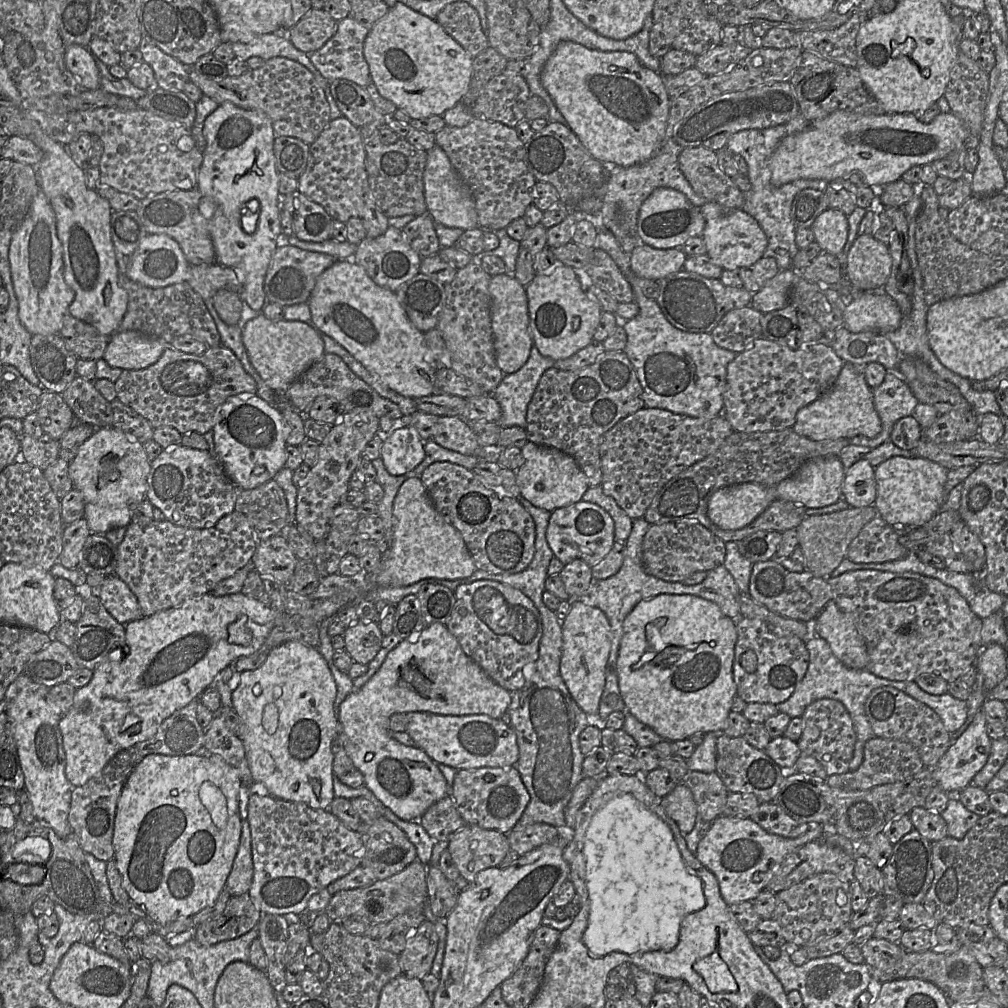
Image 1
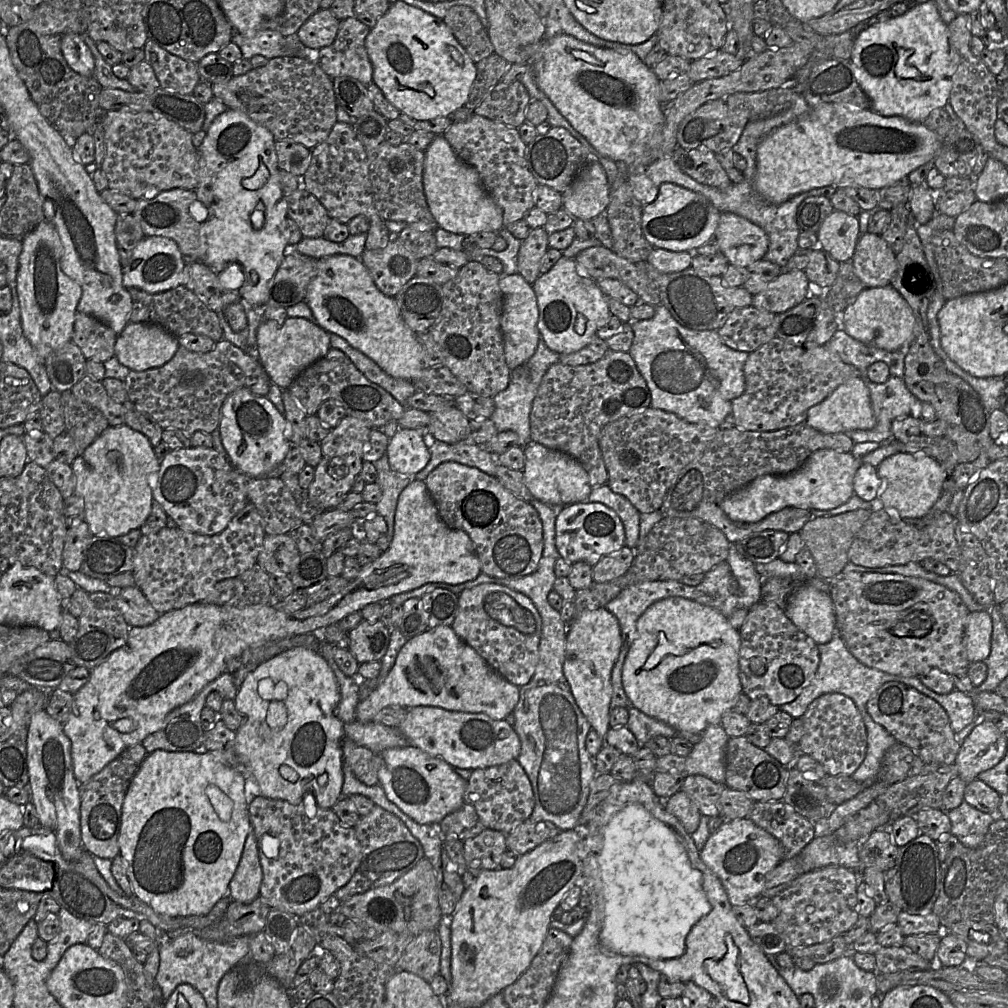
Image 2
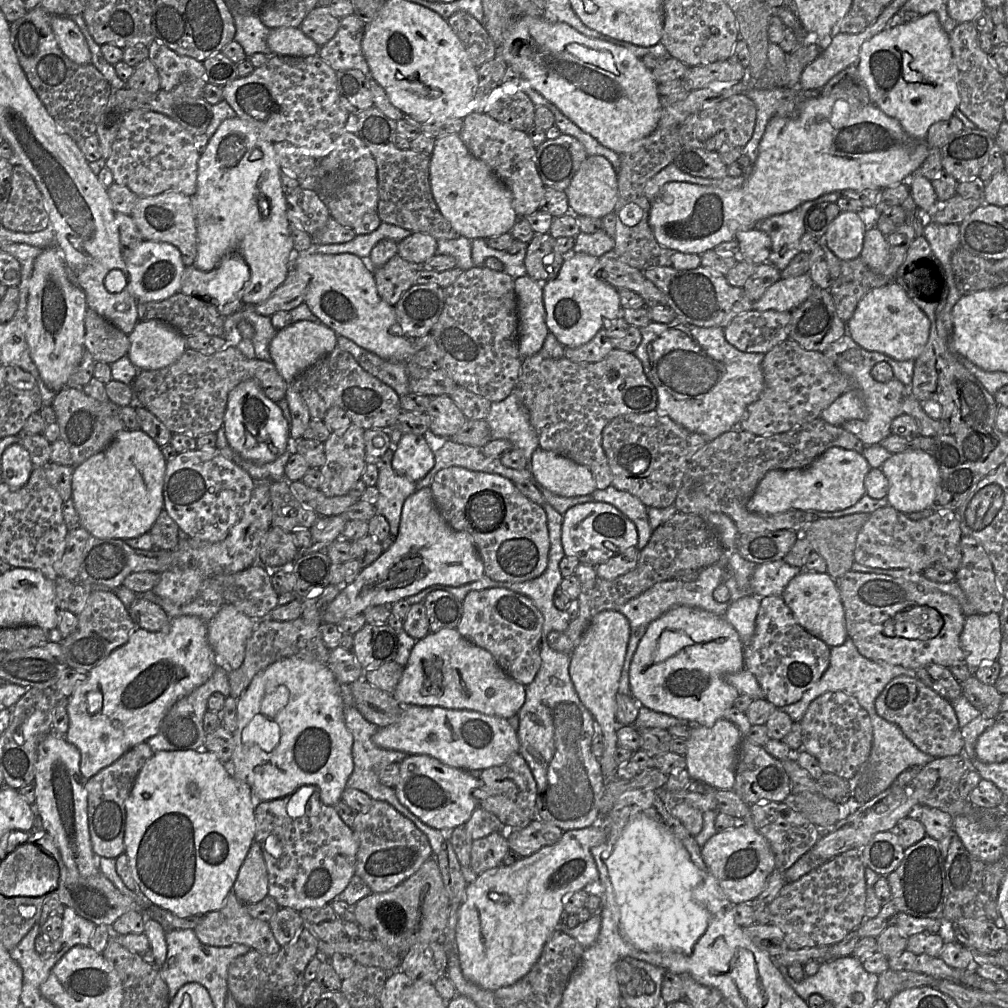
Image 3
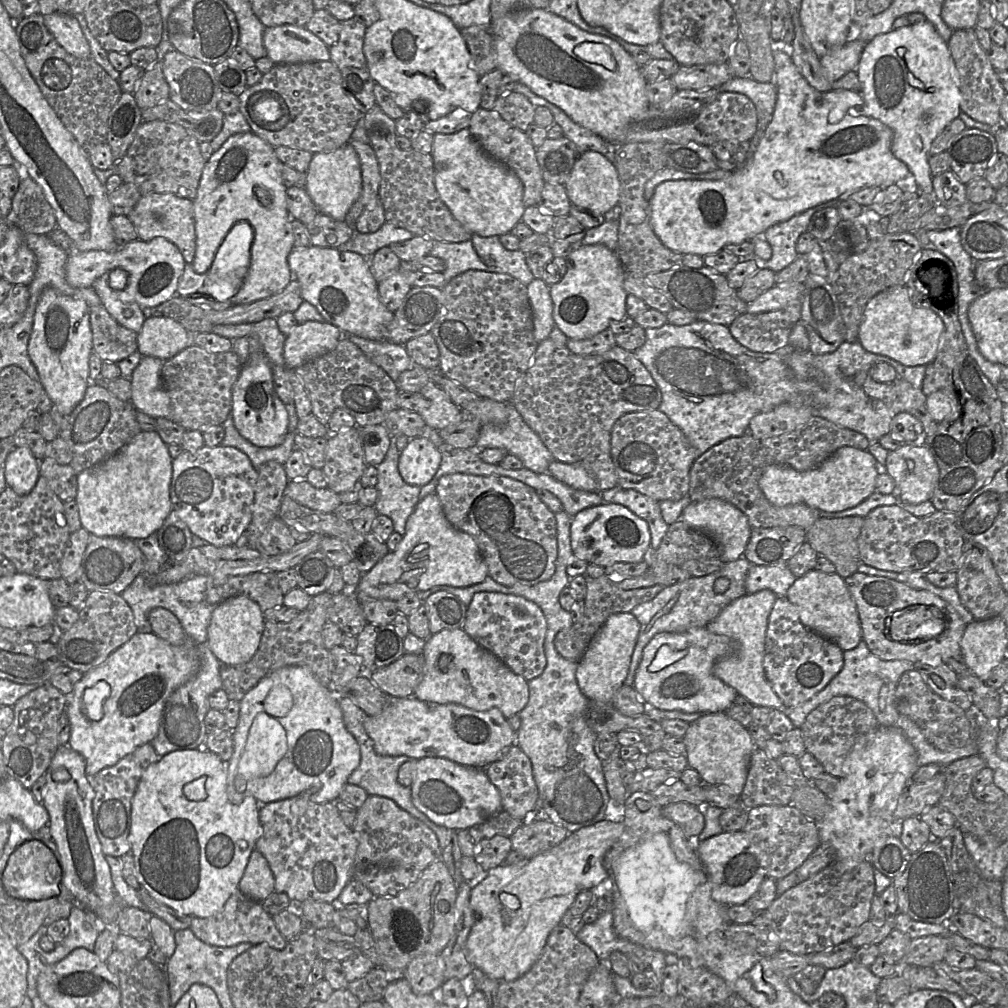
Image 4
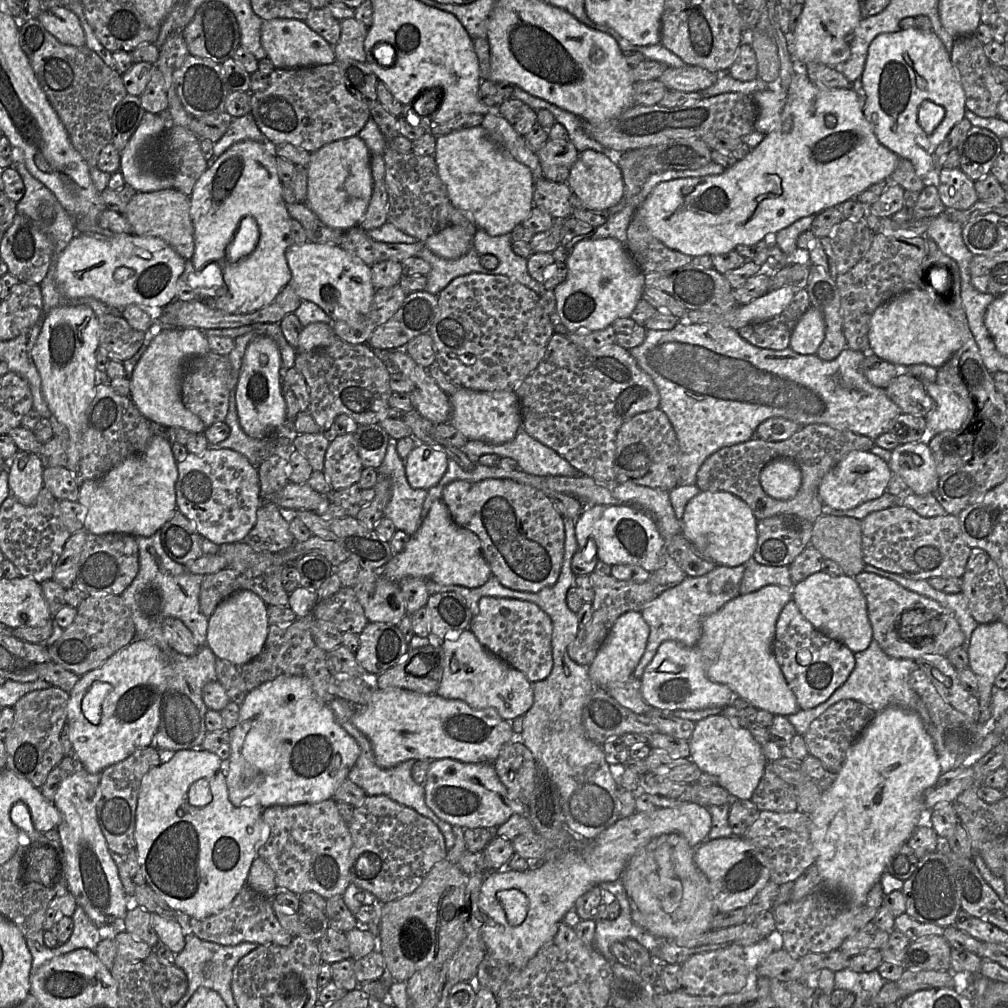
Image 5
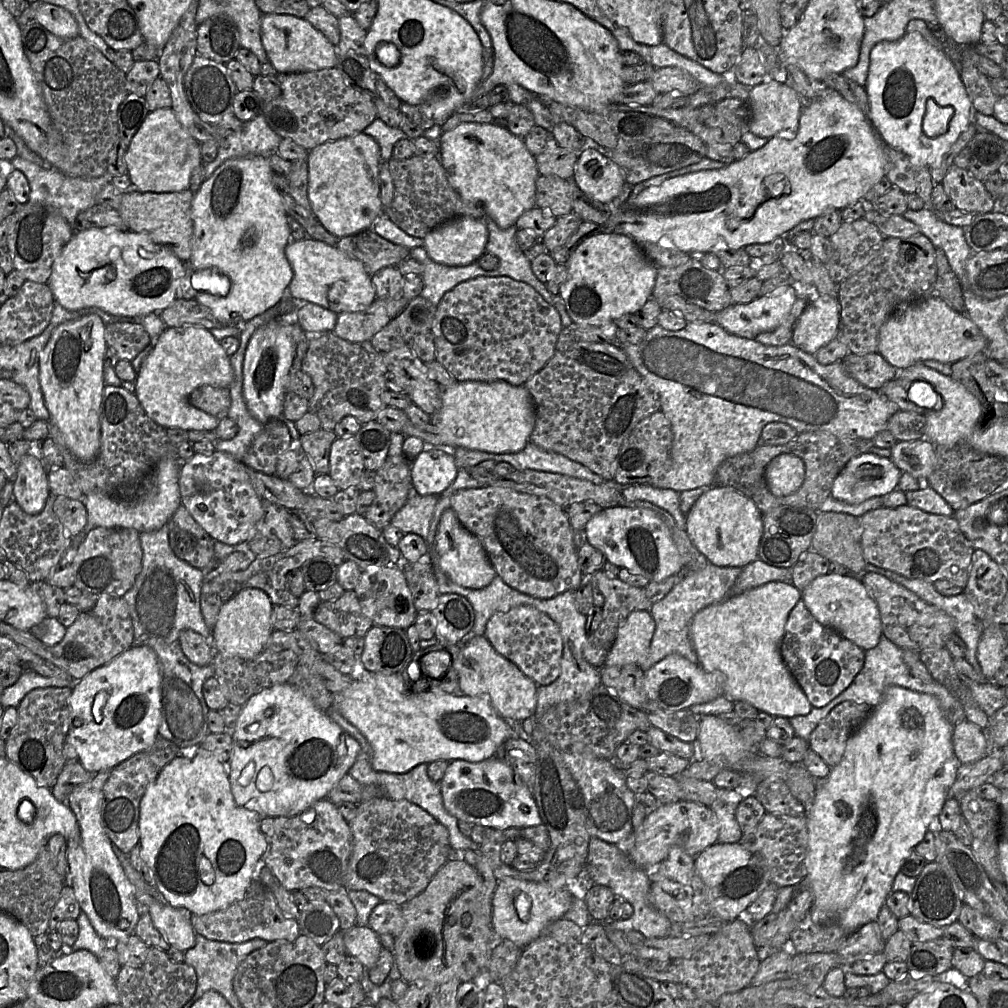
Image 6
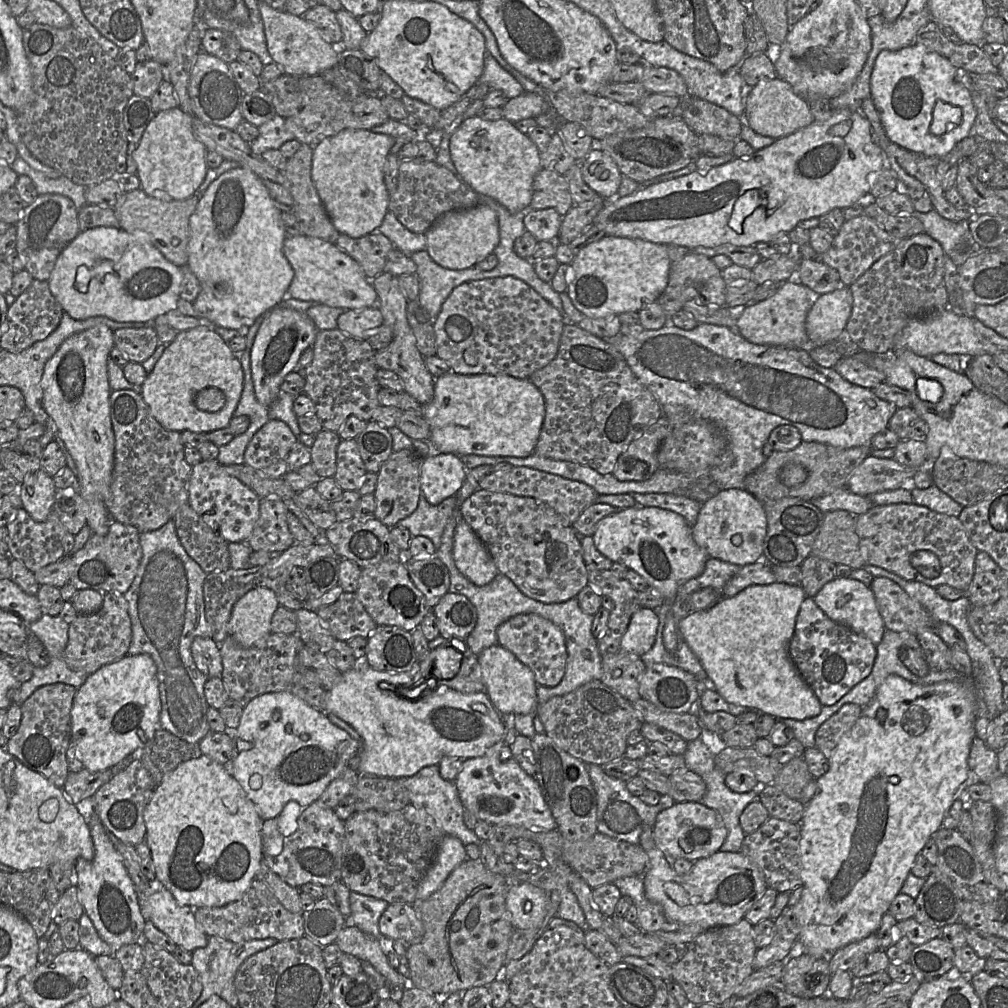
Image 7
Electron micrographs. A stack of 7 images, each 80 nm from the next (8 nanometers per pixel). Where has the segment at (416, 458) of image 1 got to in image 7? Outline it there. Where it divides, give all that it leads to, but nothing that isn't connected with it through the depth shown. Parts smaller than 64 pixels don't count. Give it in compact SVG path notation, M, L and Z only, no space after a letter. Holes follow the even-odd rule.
M456 454L429 455L421 465L421 493L431 505L438 505L457 493L466 481L467 473L461 457Z

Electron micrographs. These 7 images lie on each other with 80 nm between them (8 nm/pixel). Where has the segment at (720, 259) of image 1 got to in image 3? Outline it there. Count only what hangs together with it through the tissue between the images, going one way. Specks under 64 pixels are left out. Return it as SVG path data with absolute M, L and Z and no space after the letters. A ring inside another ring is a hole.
M757 228L739 231L735 240L739 244L740 259L756 265L767 263L771 252L771 239L765 232Z

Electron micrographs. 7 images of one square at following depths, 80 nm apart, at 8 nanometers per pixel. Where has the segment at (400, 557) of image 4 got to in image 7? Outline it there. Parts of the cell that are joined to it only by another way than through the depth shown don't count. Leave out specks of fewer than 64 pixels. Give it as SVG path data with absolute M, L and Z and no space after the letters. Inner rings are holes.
M460 513L454 530L452 556L460 573L476 586L488 584L499 573L487 548Z

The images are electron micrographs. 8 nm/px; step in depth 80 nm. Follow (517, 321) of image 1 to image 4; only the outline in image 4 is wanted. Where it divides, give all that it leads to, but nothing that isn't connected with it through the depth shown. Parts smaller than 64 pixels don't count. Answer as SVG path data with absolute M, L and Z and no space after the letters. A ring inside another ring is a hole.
M535 278L527 285L527 291L533 312L534 338L540 343L549 337L556 325L550 286L542 279Z

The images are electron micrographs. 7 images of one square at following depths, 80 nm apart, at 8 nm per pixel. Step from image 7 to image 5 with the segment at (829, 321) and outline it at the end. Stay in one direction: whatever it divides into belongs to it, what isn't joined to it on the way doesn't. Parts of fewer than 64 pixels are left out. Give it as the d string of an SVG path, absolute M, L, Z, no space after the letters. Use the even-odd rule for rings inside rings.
M809 306L792 330L789 347L802 355L814 355L824 337L824 318L818 309Z

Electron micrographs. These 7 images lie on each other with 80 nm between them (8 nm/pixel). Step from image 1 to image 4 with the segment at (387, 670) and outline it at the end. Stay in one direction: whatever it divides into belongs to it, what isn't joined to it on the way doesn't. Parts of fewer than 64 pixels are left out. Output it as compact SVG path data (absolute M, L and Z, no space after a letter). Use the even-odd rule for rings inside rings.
M463 629L431 634L422 654L425 660L423 675L413 694L421 701L455 703L476 711L497 708L506 719L519 714L529 701L528 681L478 645ZM425 757L417 760L411 785L414 806L433 823L459 831L479 826L502 811L498 789L488 778L485 769L467 767L441 757Z

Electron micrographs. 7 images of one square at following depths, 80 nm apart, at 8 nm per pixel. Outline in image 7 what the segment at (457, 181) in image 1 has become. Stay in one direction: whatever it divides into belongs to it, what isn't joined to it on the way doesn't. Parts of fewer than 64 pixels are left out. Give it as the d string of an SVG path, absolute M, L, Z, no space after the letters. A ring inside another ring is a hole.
M468 118L452 133L449 149L458 175L475 192L494 198L510 213L529 208L534 178L543 169L540 151L513 122Z

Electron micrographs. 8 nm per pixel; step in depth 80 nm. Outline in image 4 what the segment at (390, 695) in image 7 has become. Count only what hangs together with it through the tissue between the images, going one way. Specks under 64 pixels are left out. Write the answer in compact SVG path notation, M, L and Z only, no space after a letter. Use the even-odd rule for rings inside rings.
M414 696L389 698L383 711L376 716L366 716L363 724L379 755L405 755L415 760L441 757L480 769L486 769L516 744L516 732L497 708L476 711L455 703L428 703Z

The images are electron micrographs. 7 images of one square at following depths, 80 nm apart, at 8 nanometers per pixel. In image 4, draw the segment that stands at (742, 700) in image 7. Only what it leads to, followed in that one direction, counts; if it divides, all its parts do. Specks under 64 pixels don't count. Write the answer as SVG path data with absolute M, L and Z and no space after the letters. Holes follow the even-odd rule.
M766 589L746 594L726 606L706 627L714 634L729 637L736 644L736 652L715 662L714 676L734 688L740 696L744 696L754 706L765 706L773 710L784 711L786 706L774 692L763 668L768 619L776 599L777 595Z

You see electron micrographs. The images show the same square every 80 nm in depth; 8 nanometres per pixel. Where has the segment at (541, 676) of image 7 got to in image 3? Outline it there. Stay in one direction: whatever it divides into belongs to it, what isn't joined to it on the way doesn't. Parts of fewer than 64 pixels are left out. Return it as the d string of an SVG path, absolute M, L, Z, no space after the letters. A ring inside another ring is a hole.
M505 588L469 592L462 601L463 612L456 630L476 646L488 651L497 664L514 680L527 686L540 666L543 617L534 603Z

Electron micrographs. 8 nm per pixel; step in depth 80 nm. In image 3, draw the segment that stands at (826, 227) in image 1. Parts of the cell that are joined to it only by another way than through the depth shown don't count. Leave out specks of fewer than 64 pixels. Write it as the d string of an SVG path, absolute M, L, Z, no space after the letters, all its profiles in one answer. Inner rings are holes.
M840 212L824 234L824 243L840 259L860 257L866 232L863 213Z

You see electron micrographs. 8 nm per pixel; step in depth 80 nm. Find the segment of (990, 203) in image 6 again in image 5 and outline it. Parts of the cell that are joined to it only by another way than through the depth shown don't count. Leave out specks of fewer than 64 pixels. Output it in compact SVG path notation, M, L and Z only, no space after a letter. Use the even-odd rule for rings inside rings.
M942 168L930 178L930 183L937 186L947 210L966 210L979 200L975 182L960 168Z

